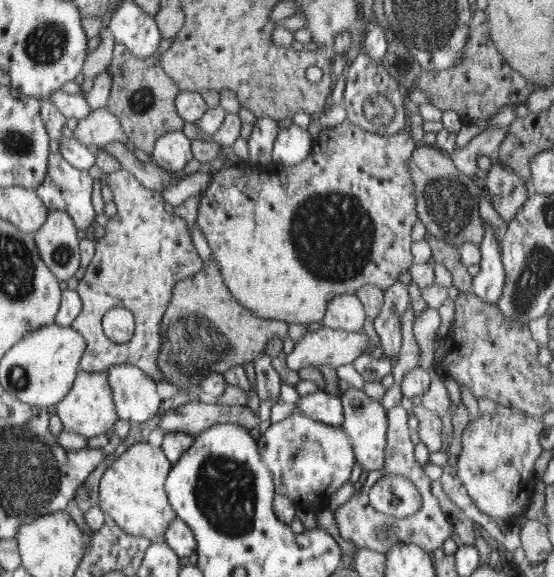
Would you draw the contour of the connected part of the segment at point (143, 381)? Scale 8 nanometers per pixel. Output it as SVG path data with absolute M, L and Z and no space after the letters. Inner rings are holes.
M130 364L113 365L106 372L118 417L134 425L144 423L158 413L164 399L160 398L155 380L148 374Z

